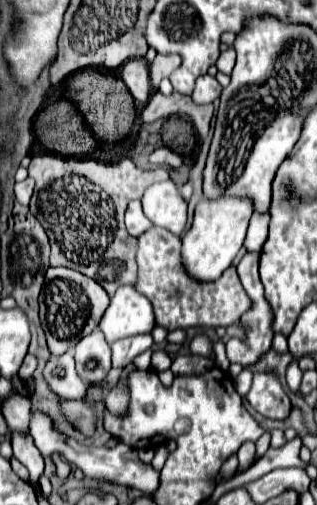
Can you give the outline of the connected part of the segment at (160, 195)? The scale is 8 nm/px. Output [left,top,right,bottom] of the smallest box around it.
[142,179,186,235]

